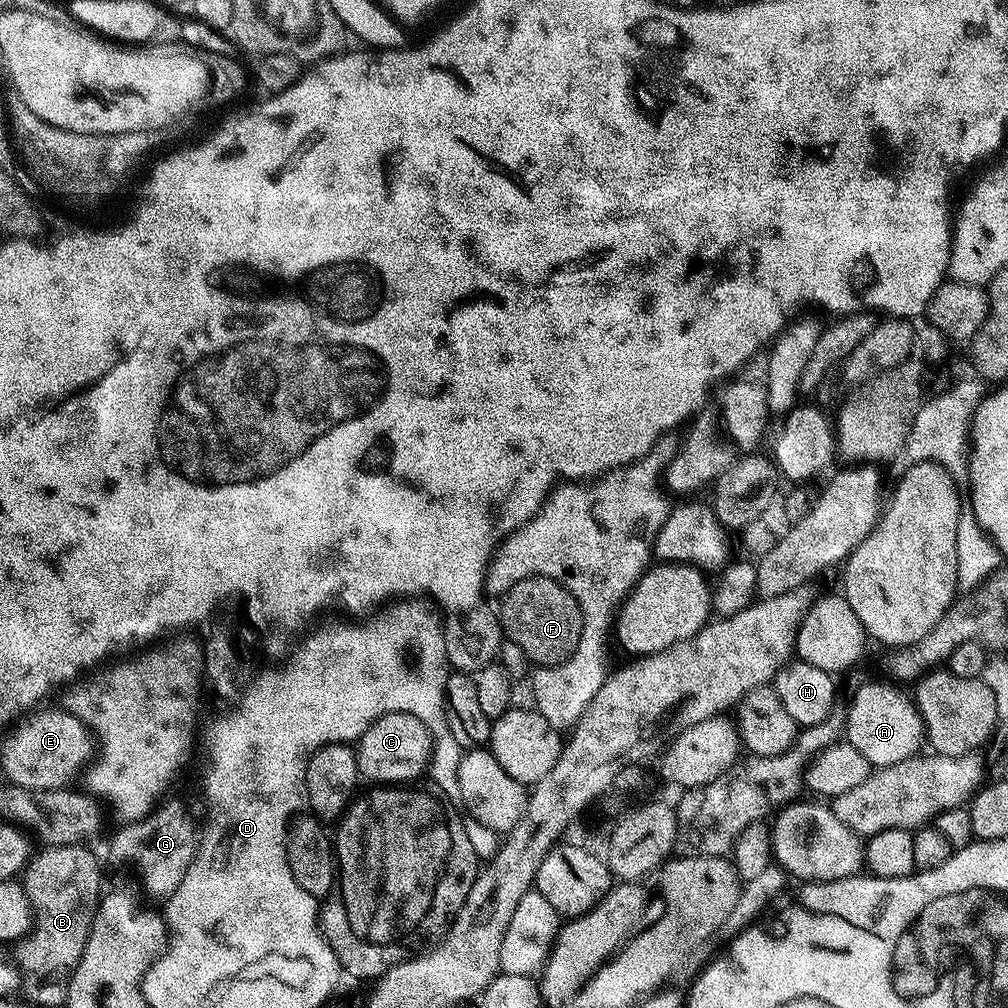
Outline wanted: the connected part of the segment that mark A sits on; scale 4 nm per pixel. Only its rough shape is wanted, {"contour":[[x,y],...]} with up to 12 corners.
{"contour":[[864,686],[846,740],[877,769],[921,751],[911,695]]}

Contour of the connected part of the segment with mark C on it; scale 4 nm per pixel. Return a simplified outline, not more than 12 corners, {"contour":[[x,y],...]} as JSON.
{"contour":[[387,712],[355,741],[356,771],[400,786],[429,767],[434,738]]}

